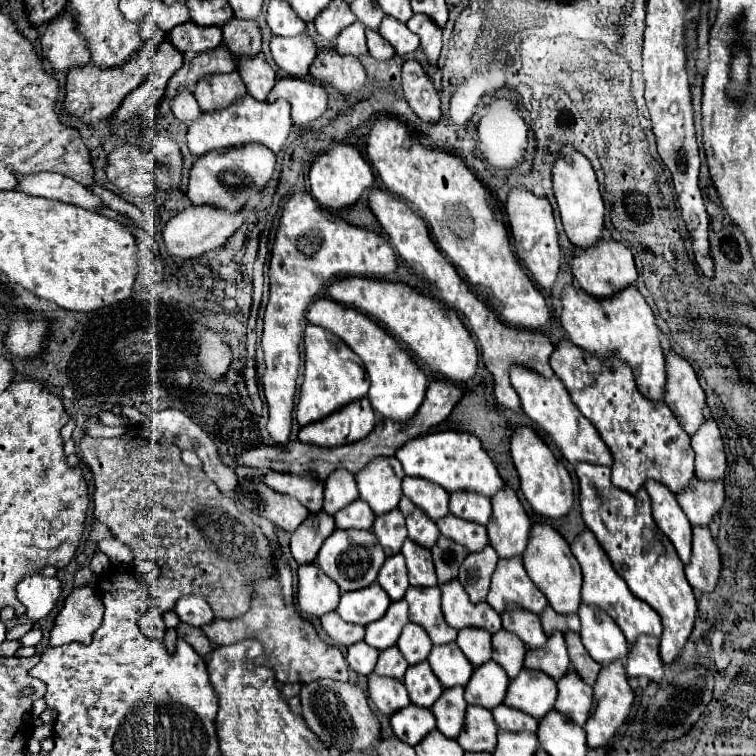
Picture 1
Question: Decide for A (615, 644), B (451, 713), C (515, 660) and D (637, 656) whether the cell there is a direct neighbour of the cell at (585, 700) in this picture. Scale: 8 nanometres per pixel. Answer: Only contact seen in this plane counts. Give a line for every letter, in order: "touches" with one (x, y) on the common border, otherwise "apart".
A: apart
B: apart
C: apart
D: apart

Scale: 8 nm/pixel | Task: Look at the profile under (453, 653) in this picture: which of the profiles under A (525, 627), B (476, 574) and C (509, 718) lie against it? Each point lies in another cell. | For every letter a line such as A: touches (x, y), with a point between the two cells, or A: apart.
A: apart
B: apart
C: apart

